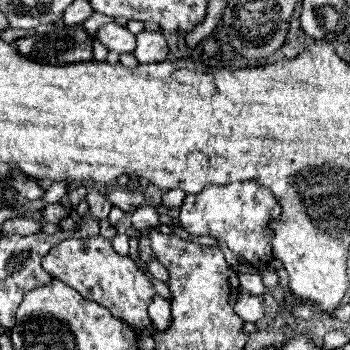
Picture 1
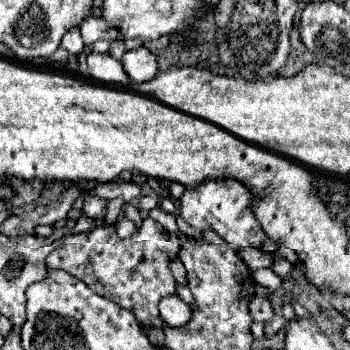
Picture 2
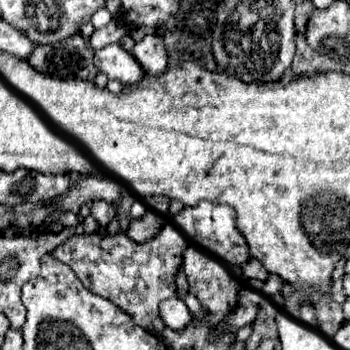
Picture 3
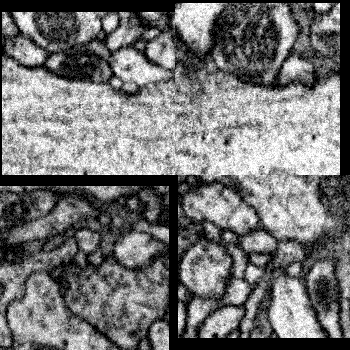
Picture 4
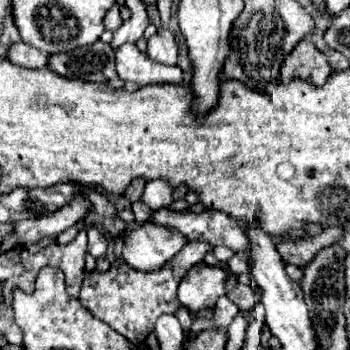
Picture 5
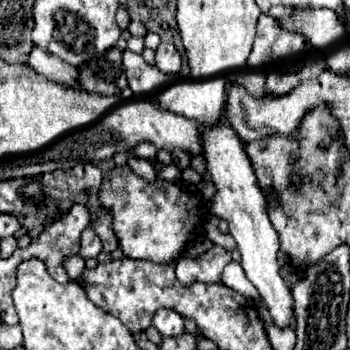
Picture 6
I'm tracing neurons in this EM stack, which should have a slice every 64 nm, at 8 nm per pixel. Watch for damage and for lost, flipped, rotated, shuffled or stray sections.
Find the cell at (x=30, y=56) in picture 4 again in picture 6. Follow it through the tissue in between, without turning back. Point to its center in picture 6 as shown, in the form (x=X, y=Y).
(x=52, y=68)

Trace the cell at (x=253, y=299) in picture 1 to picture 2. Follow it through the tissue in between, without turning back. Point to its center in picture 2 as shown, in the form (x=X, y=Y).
(x=261, y=309)

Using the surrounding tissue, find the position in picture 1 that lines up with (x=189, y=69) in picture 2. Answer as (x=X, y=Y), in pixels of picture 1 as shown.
(x=196, y=59)

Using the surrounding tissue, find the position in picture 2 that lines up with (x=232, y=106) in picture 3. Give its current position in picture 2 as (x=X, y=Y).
(x=230, y=111)

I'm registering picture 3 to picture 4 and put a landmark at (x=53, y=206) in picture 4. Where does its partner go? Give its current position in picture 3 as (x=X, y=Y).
(x=69, y=182)

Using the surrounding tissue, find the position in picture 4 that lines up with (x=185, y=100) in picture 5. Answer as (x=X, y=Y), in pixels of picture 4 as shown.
(x=175, y=95)

